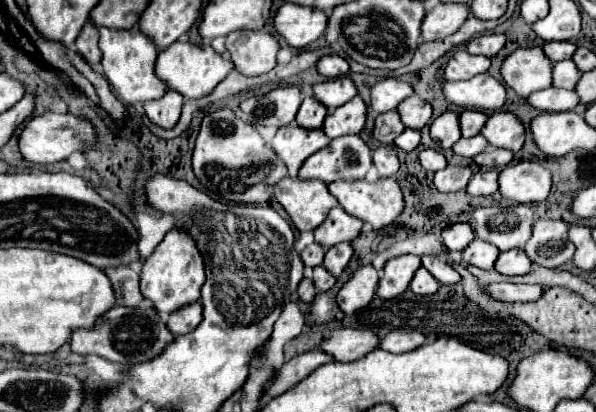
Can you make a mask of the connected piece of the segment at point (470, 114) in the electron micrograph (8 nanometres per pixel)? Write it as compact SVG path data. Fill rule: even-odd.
M462 111L460 113L460 133L462 137L474 137L486 123L486 115L482 111Z

